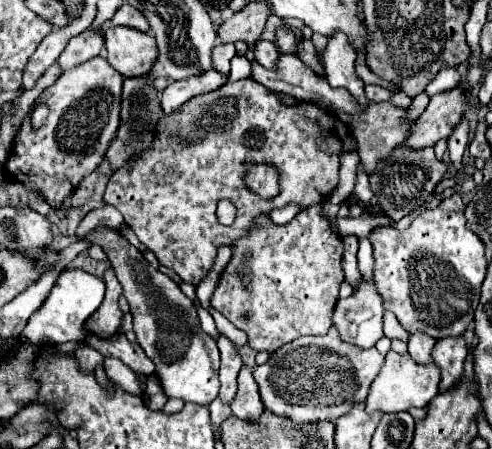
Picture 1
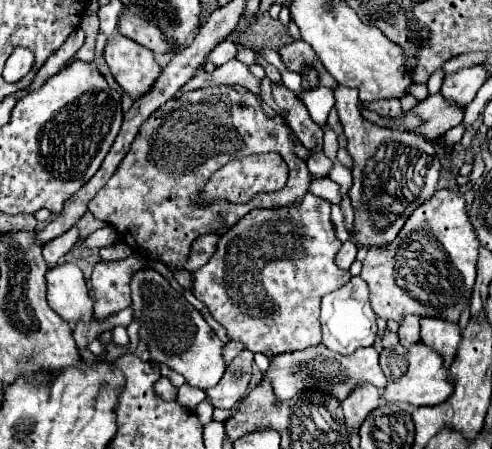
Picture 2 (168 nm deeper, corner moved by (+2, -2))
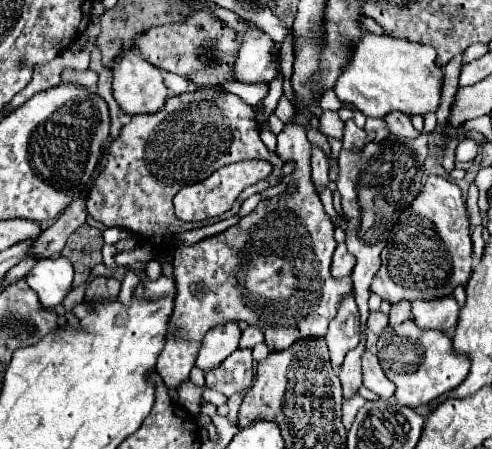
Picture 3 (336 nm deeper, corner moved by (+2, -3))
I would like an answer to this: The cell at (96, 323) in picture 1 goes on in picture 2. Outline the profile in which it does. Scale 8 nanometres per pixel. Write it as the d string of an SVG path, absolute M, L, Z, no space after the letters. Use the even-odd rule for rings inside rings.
M128 256L120 262L98 262L88 280L88 292L94 300L94 318L102 320L130 306L130 278L144 266L140 256Z

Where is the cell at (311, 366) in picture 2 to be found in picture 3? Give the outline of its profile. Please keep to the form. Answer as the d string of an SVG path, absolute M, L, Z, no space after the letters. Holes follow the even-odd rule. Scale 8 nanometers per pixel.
M364 351L364 355L362 355L362 369L364 369L364 385L370 387L370 391L378 393L384 399L394 395L394 385L384 375L384 371L382 371L382 367L378 363L378 357L374 353Z

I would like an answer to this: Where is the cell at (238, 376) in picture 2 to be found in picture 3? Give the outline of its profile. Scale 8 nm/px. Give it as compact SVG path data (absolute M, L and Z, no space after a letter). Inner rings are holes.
M236 349L220 369L212 369L206 373L206 387L216 389L218 393L232 397L234 393L242 393L252 385L252 351L250 349Z

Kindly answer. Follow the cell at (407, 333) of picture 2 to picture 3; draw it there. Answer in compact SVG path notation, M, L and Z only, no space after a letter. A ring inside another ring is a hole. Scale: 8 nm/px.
M400 301L396 305L392 305L392 311L390 311L390 325L392 327L398 327L400 323L412 319L412 311L410 311L410 303L408 301Z

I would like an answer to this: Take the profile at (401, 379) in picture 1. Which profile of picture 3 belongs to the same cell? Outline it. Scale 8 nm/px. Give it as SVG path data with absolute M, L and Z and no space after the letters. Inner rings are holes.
M406 321L400 329L386 327L378 339L378 359L386 377L396 385L396 401L412 409L456 389L470 369L468 357L456 357L452 353L452 339L446 333L418 329L414 321Z

